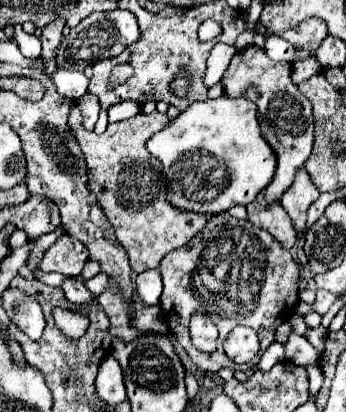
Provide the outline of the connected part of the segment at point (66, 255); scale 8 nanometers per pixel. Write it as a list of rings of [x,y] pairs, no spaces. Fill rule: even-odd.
[[[65,233],[65,235],[61,235],[61,239],[57,239],[49,247],[49,251],[45,253],[39,267],[43,271],[57,271],[67,277],[77,277],[87,259],[89,259],[87,247],[81,241],[77,241]]]

